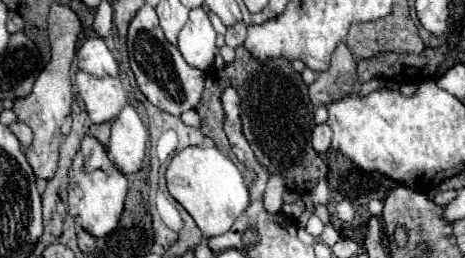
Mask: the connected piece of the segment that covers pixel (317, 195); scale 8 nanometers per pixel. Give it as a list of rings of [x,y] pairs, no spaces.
[[[320,181],[312,191],[310,191],[310,197],[312,197],[312,203],[314,203],[314,207],[316,205],[320,205],[320,203],[328,203],[328,193],[330,193],[330,189],[328,189],[328,183],[326,181]]]

